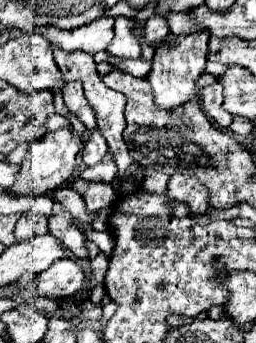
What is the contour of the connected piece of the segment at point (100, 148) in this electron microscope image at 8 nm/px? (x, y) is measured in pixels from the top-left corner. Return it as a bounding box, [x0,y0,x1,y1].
[81,130,107,166]

